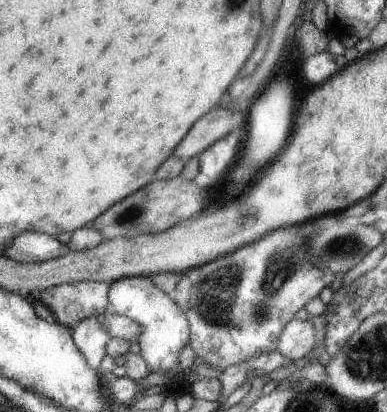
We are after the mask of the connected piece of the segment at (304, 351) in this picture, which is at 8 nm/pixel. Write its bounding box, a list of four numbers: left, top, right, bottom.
[278,316,316,362]

